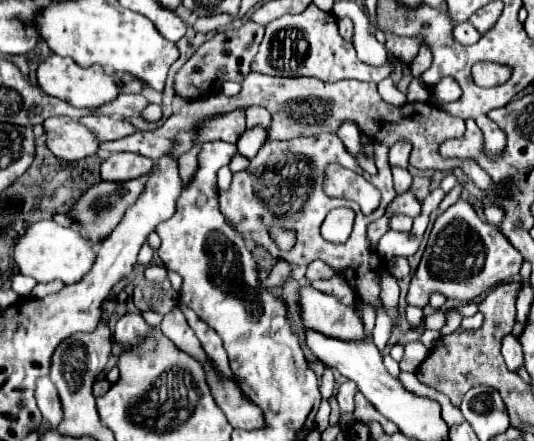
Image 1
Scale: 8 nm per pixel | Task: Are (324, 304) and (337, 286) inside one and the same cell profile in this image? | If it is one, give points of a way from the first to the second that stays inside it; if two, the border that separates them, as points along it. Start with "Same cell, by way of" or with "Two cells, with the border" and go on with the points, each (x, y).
Two cells, with the border (310, 285), (314, 289), (317, 289), (318, 291), (327, 293), (328, 295), (336, 296), (336, 299), (339, 299), (344, 305), (356, 305)

